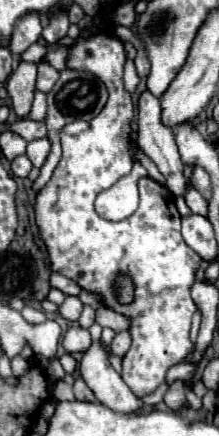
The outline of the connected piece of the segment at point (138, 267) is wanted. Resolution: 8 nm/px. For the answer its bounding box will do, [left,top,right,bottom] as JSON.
[36,32,200,396]

